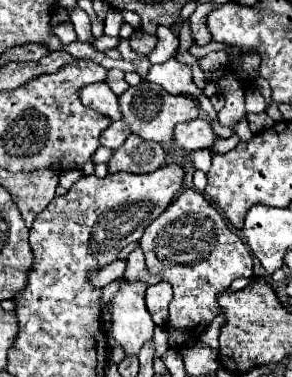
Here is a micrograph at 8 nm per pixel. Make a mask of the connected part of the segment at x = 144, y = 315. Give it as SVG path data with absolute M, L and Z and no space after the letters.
M121 279L121 287L119 291L115 293L113 297L113 325L109 329L109 335L123 347L125 355L133 357L133 355L139 355L139 351L143 349L145 341L151 341L153 339L153 331L155 331L155 323L153 323L153 317L151 313L147 311L145 307L145 289L147 285L145 283L125 283Z

